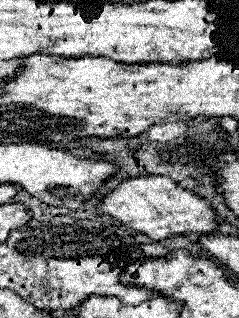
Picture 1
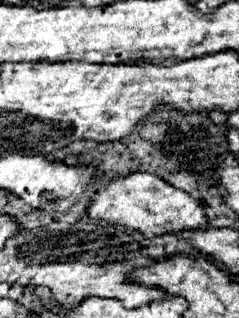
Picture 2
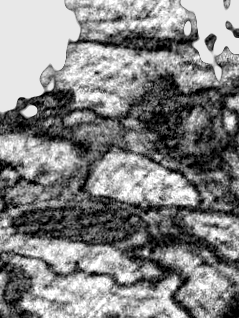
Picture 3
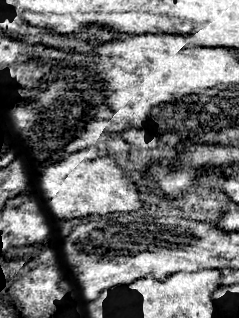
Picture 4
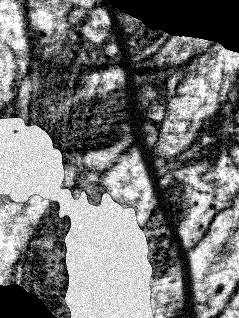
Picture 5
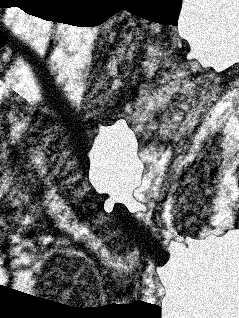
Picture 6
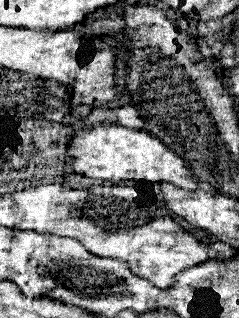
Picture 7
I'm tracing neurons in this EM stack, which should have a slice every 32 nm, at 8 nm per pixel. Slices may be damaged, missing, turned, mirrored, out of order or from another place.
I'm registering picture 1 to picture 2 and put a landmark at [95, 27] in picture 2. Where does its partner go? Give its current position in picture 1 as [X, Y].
[112, 24]

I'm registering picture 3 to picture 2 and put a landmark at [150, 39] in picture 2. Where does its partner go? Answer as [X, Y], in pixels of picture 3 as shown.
[158, 22]

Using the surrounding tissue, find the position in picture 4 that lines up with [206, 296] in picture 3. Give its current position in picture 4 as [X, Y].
[34, 302]

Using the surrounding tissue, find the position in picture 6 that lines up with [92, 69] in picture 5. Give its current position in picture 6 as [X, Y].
[49, 217]

